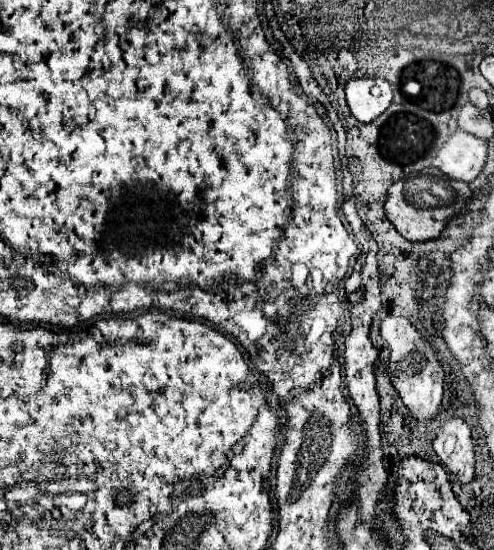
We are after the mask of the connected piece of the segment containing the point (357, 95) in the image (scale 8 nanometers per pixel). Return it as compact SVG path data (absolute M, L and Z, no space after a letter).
M350 79L344 91L350 113L362 123L374 121L392 103L392 89L386 79Z

